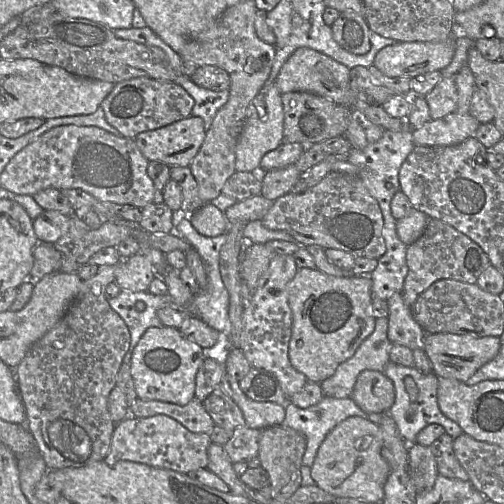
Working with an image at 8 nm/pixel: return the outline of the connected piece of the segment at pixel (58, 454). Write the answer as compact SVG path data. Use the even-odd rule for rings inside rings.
M117 265L100 266L95 276L83 281L77 297L73 300L61 320L32 345L19 365L15 369L12 369L14 370L18 392L24 405L28 431L34 438L48 470L79 468L94 462L100 462L105 459L110 450L111 437L116 424L110 419L107 410L107 400L110 392L116 386L117 373L130 346L130 332L126 324L121 317L111 309L105 297L107 286L115 281L116 270Z

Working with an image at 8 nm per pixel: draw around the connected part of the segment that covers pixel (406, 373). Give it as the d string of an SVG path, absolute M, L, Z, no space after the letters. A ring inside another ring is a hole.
M392 361L388 362L383 373L393 382L395 389L395 402L388 413L393 418L400 435L407 444L417 443L416 438L419 432L430 424L441 425L453 439L464 433L456 422L446 417L439 409L437 402L437 375L434 373L424 374L416 367L405 367ZM405 377L412 377L417 385L418 394L416 400L412 400L405 390Z

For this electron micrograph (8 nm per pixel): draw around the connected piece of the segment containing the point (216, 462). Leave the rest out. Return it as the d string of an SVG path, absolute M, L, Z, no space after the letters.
M211 443L207 450L207 469L221 478L229 487L230 493L253 498L255 491L246 486L236 475L233 463L228 459L223 446Z

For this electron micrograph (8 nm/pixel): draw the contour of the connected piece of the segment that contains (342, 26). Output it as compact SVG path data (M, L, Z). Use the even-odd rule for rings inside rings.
M340 12L331 29L335 41L346 51L363 55L371 49L370 28L363 16L355 12Z

